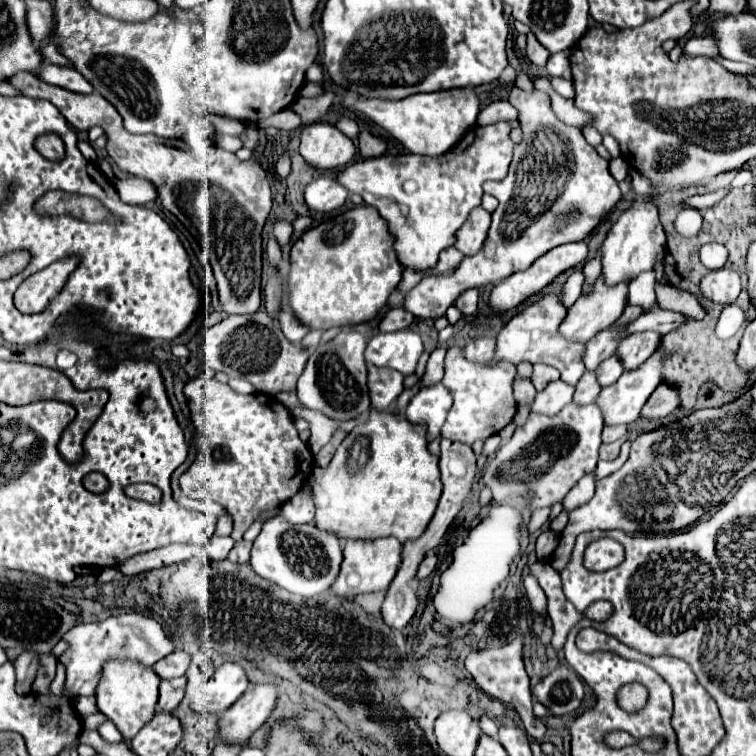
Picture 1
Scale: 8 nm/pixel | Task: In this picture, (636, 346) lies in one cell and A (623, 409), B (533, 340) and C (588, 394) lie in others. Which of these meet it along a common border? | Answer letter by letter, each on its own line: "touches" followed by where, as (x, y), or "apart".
A: touches (642, 363)
B: apart
C: apart

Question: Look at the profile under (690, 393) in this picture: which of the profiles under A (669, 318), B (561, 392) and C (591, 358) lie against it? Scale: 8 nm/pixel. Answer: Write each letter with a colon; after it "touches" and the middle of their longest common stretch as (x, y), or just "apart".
A: touches (677, 328)
B: apart
C: apart

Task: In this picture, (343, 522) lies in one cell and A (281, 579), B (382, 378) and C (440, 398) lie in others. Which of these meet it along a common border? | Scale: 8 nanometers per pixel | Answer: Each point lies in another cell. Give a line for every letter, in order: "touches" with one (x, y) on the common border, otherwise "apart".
A: touches (326, 531)
B: touches (381, 410)
C: touches (417, 423)

